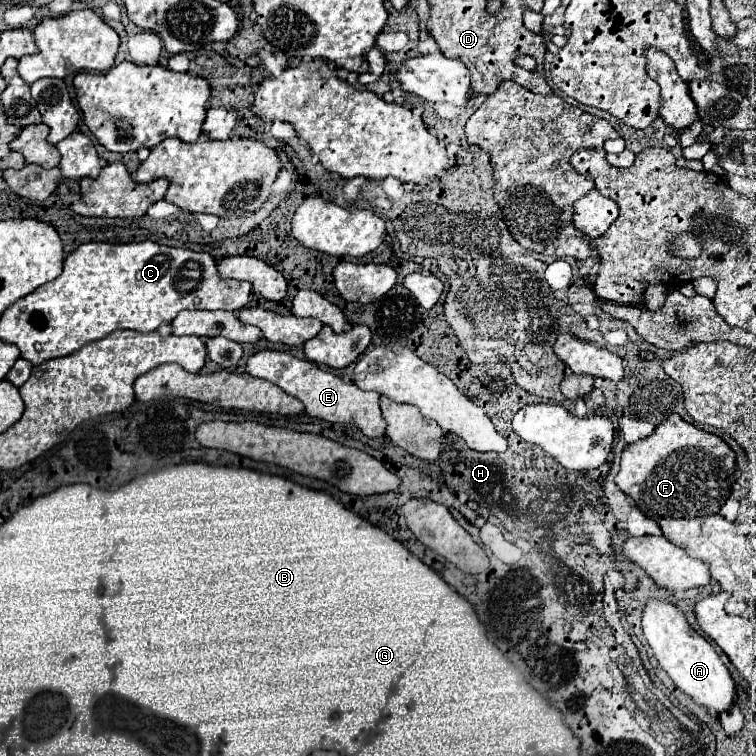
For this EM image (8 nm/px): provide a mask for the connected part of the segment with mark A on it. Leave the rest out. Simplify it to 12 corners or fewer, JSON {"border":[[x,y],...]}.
{"border":[[649,598],[643,634],[679,690],[729,710],[735,682],[671,602]]}

